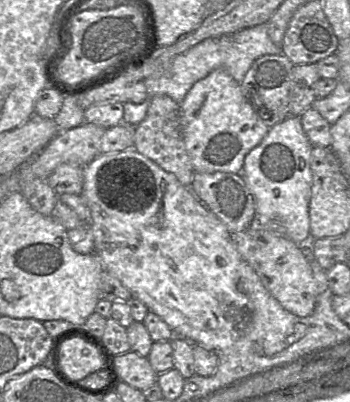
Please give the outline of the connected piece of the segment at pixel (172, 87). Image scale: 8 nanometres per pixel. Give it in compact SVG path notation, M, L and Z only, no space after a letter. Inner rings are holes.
M267 22L244 28L231 34L207 38L190 47L187 51L176 55L172 60L171 69L168 74L159 78L145 79L143 83L145 84L148 98L141 103L124 102L122 123L132 125L140 123L147 114L150 103L149 97L157 94L166 94L180 104L190 88L214 69L225 69L237 82L241 83L252 63L257 58L263 55L278 54L282 54L282 47L275 44L269 37Z

